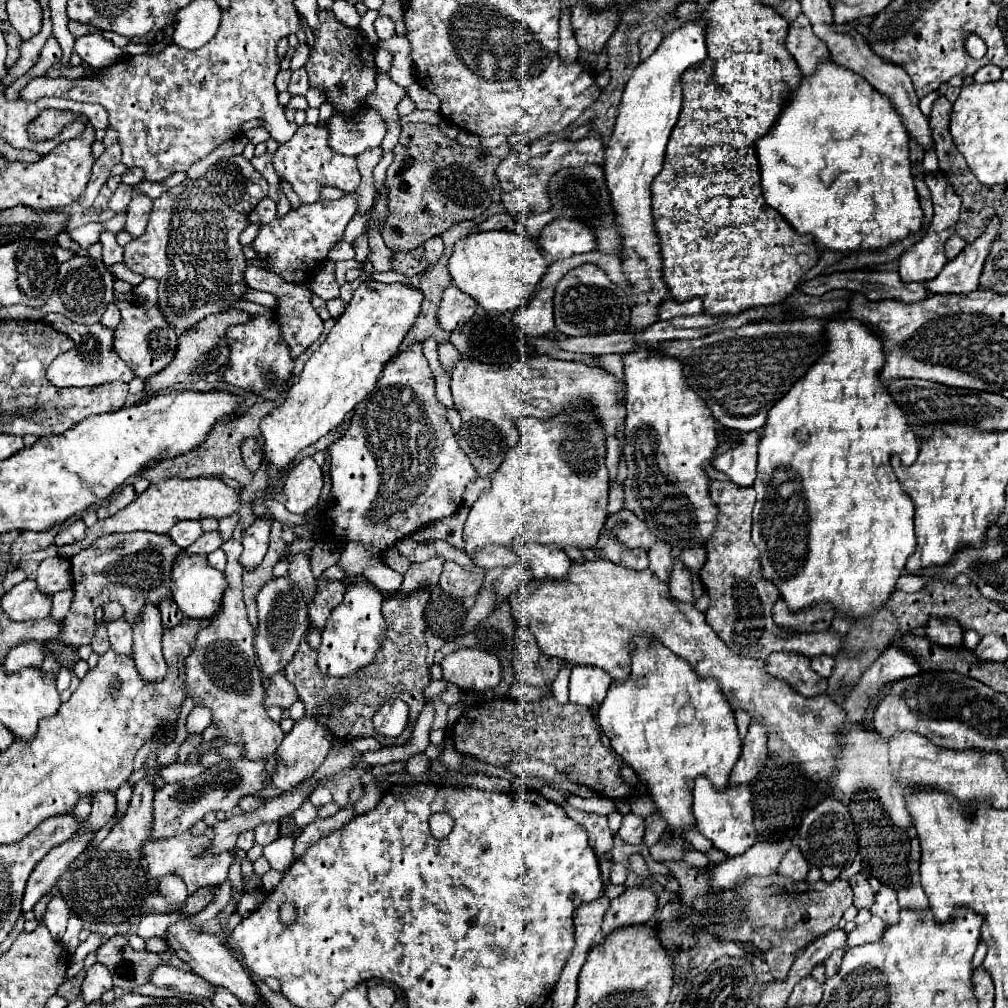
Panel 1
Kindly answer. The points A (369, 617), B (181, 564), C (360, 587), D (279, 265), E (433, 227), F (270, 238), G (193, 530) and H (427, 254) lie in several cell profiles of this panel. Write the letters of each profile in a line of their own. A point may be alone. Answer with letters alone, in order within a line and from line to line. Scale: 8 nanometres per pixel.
A C
B
D F
E
G
H

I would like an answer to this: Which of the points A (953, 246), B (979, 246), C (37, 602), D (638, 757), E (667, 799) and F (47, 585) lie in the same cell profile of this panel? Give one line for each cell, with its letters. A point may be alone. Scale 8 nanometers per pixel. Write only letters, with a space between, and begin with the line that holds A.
A
B
C
D E
F

